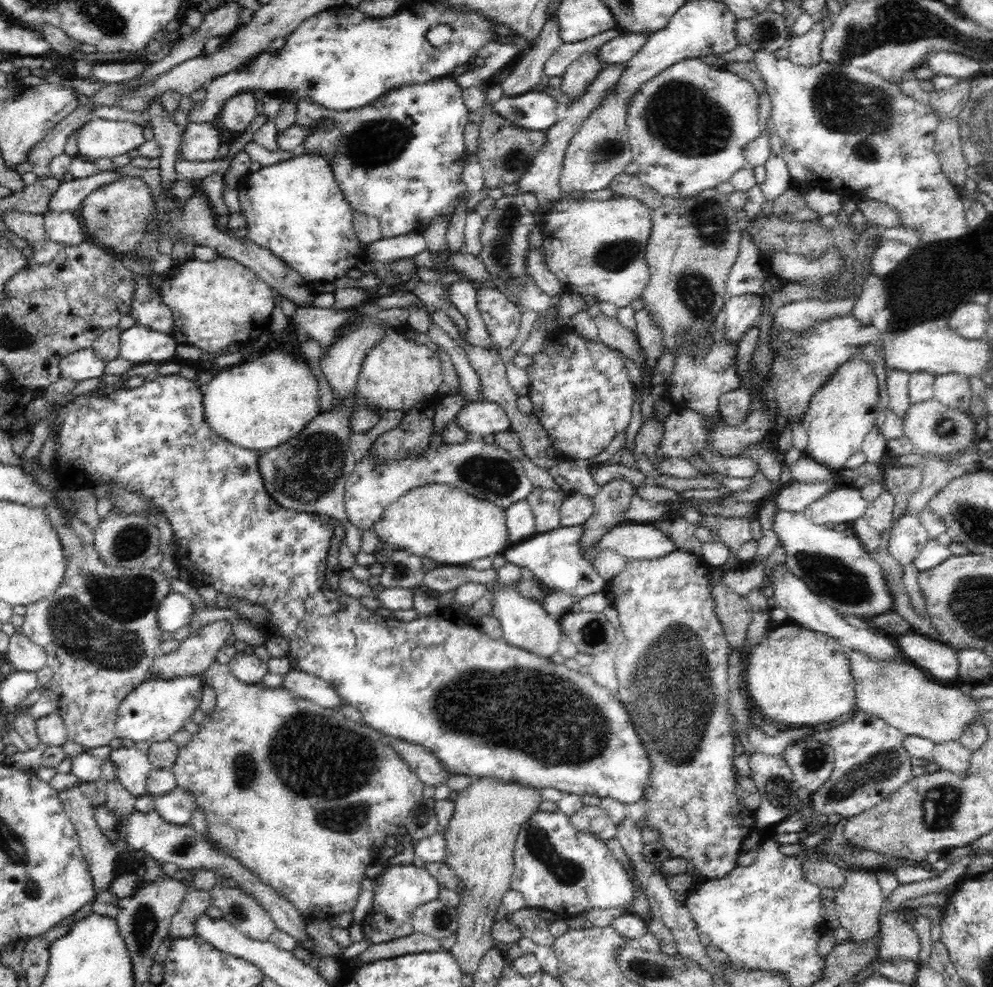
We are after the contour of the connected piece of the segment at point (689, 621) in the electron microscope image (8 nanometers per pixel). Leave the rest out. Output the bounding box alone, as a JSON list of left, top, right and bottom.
[603,550,756,882]

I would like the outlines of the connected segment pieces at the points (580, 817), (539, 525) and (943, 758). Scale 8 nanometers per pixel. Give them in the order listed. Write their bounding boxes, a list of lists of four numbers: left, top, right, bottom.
[[570,806,616,841],[526,487,565,533],[934,740,971,777]]

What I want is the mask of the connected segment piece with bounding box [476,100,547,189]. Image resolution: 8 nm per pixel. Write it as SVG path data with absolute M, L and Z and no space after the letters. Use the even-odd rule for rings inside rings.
M489 101L484 102L480 110L479 140L476 155L482 163L484 188L498 188L503 185L517 183L531 165L538 151L547 141L547 131L528 130L514 126L491 109Z

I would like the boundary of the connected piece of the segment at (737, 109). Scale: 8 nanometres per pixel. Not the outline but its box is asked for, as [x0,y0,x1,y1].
[626,57,762,197]

